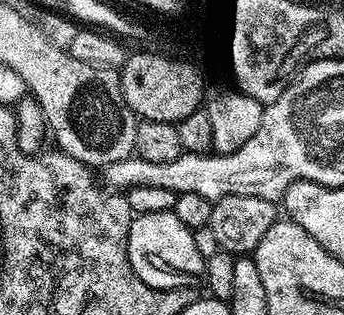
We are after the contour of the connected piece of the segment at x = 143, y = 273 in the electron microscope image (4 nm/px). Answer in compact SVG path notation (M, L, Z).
M173 211L137 215L129 226L125 251L133 272L147 285L166 291L172 287L197 287L205 278L205 261L195 245L193 231Z

